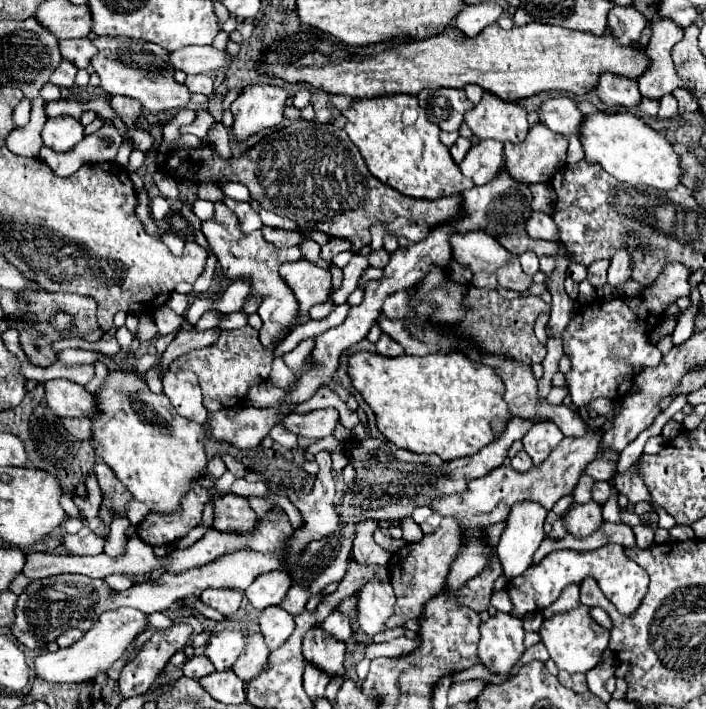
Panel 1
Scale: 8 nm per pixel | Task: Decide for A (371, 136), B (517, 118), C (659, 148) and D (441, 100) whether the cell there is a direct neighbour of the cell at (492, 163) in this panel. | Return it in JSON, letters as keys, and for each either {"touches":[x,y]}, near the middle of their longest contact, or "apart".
{"A":{"touches":[464,175]},"B":{"touches":[493,139]},"C":"apart","D":"apart"}

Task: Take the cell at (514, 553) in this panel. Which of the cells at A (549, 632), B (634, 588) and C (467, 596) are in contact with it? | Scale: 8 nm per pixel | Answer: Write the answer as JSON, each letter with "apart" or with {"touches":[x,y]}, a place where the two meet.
{"A":"apart","B":{"touches":[522,573]},"C":{"touches":[500,563]}}

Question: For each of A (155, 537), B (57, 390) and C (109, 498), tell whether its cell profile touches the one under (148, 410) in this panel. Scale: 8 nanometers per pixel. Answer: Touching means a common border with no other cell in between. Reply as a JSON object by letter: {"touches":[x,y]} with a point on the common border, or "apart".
{"A":{"touches":[178,504]},"B":{"touches":[95,407]},"C":{"touches":[117,476]}}

